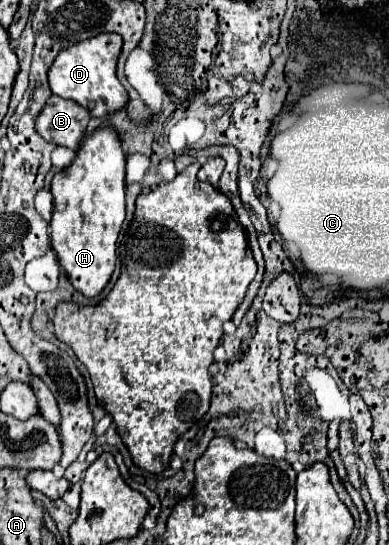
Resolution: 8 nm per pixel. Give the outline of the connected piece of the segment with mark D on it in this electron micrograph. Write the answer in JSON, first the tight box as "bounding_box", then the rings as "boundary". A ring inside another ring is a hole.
{"bounding_box":[47,32,127,118],"boundary":[[[115,32],[99,34],[95,38],[77,42],[61,50],[47,72],[51,92],[81,104],[83,108],[89,110],[93,118],[103,118],[109,112],[121,110],[127,104],[127,92],[115,74],[119,52],[121,52],[121,36]]]}

